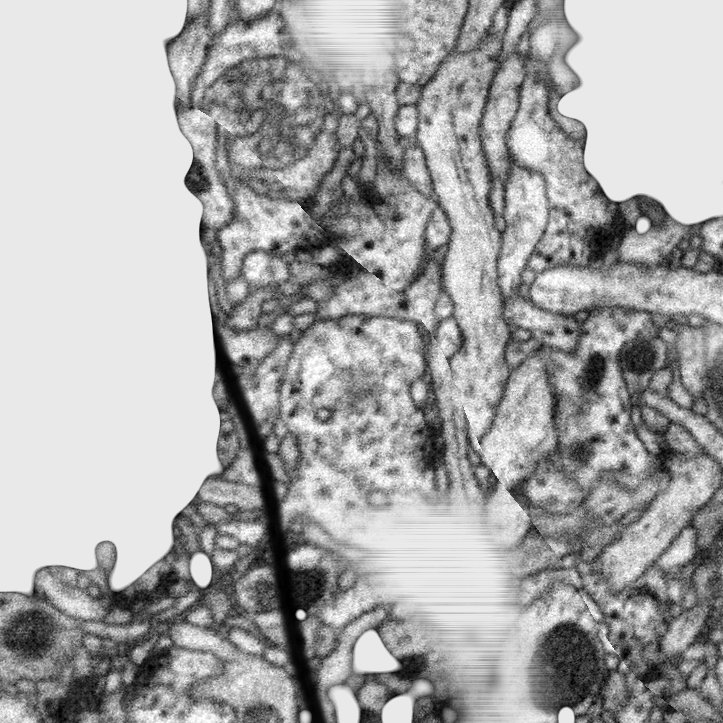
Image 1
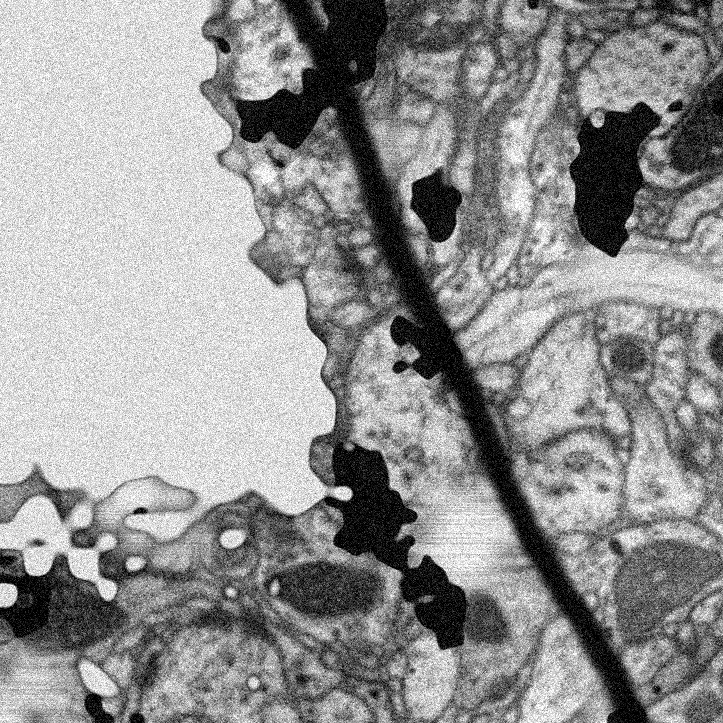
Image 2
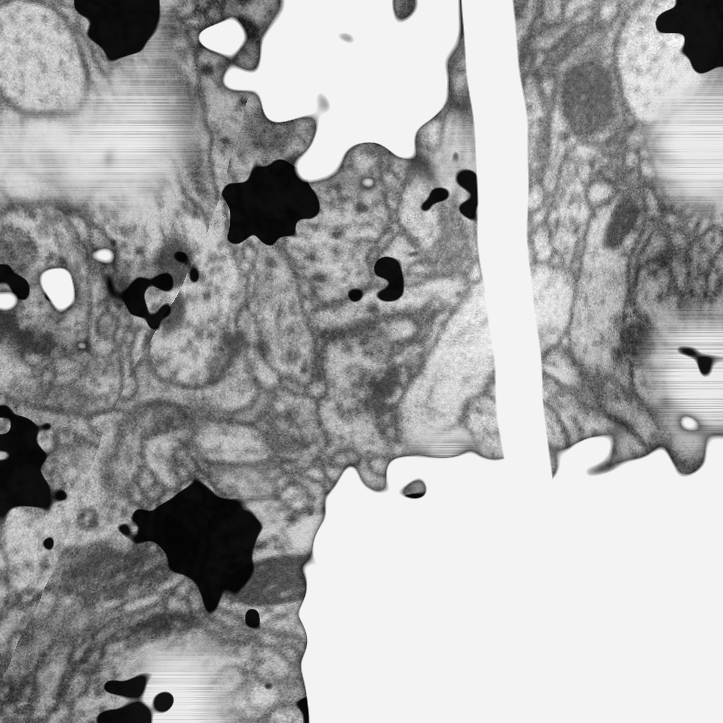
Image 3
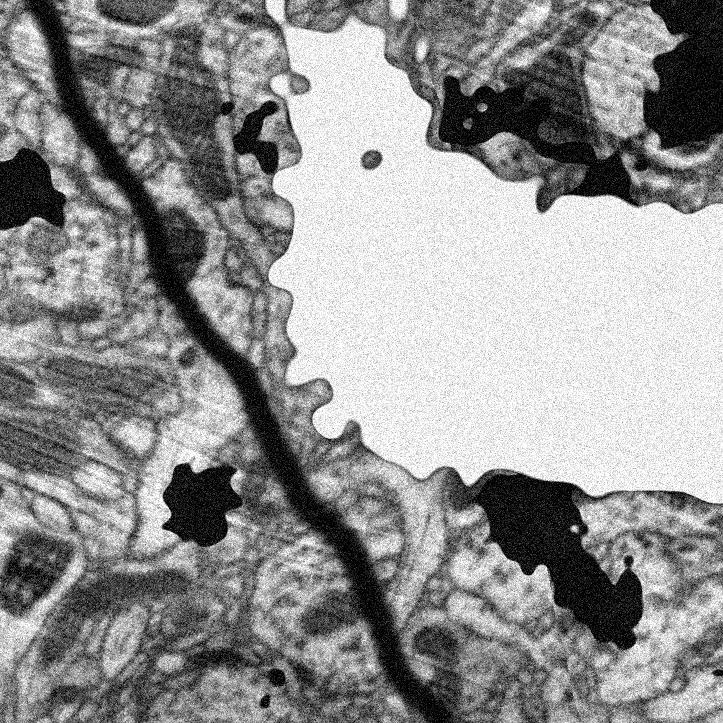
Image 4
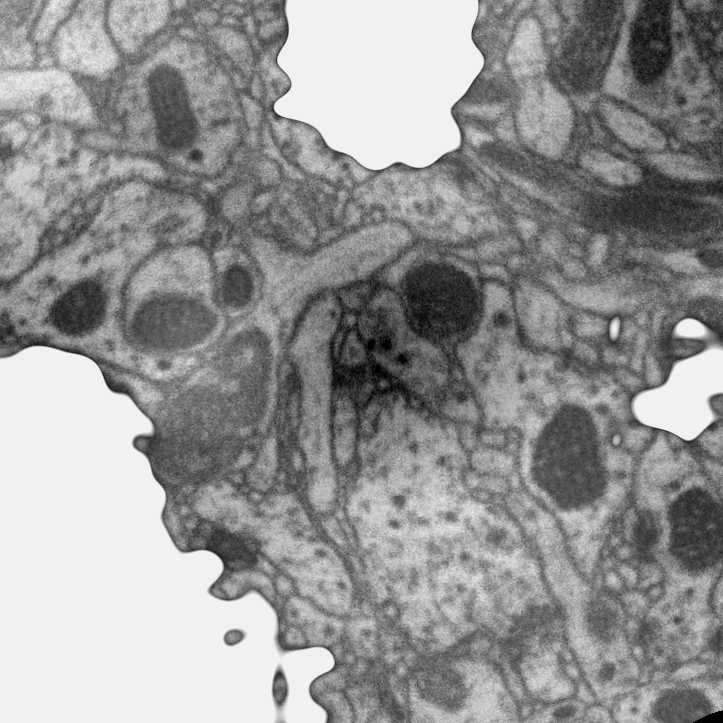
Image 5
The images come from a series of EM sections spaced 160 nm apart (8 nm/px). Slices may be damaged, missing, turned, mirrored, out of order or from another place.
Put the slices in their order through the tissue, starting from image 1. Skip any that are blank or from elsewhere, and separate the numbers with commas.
1, 2, 3, 4, 5

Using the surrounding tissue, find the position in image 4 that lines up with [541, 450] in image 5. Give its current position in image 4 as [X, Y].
[197, 256]

